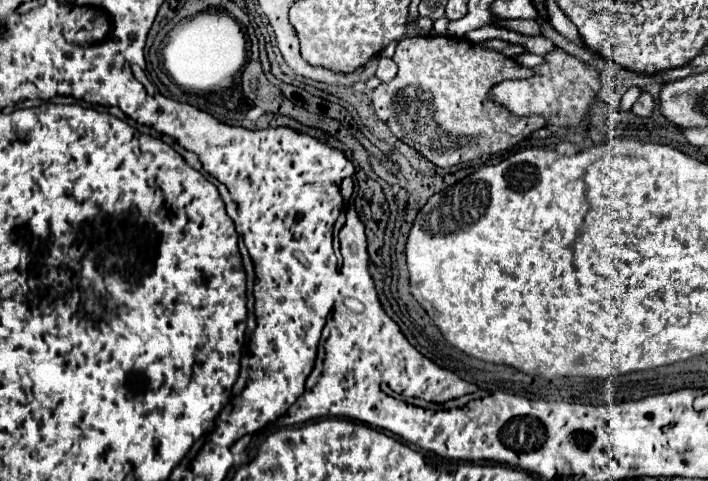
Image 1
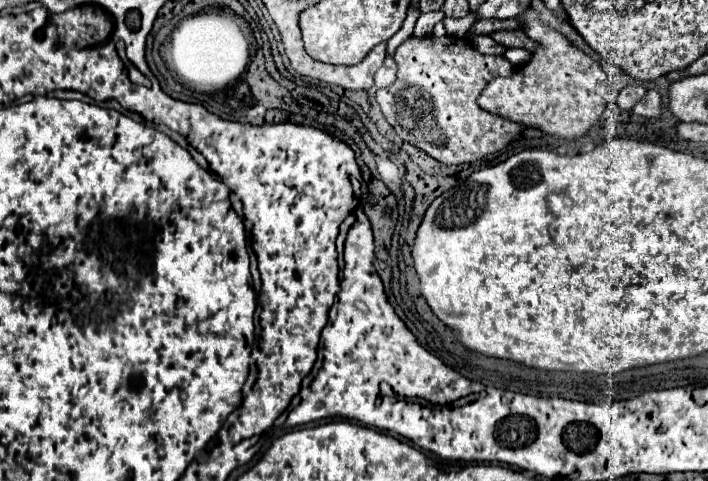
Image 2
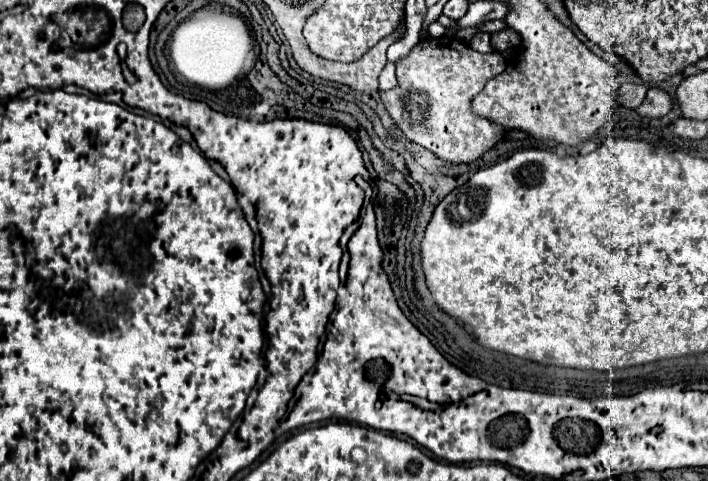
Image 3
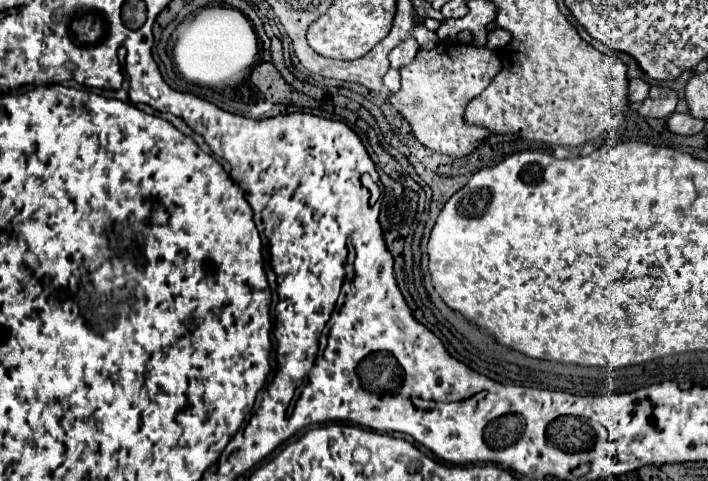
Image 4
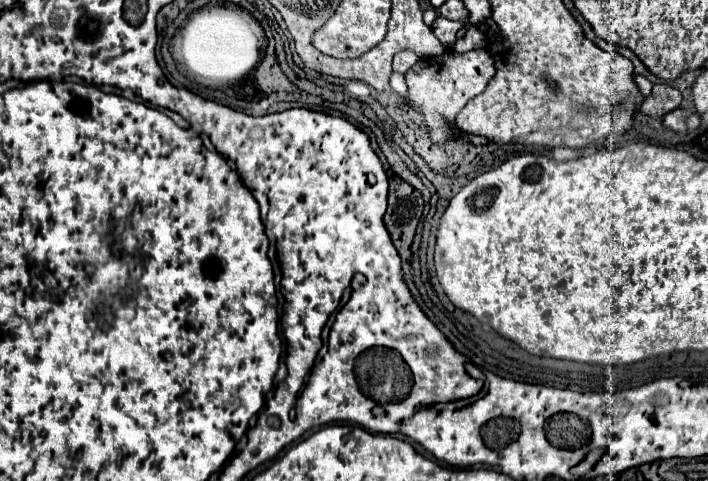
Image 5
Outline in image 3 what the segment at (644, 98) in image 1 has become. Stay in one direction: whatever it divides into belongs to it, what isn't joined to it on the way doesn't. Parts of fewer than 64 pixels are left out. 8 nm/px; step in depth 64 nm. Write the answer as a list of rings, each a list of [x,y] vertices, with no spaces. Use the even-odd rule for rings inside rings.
[[[650,88],[646,100],[636,108],[636,112],[648,118],[662,118],[672,110],[672,106],[674,106],[674,100],[666,90]]]

